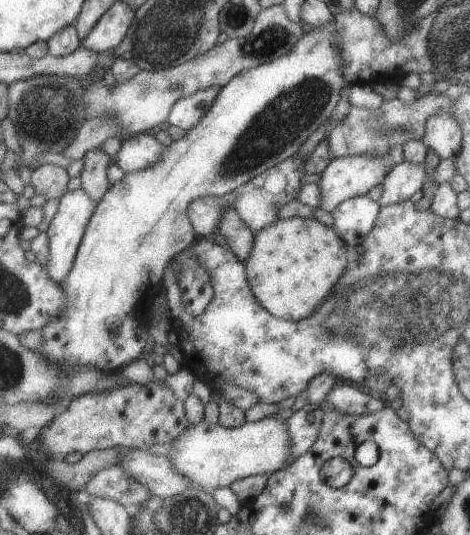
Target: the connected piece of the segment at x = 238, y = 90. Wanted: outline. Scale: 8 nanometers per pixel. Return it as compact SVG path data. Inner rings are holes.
M334 25L312 27L303 32L290 53L270 63L238 72L219 89L210 110L198 120L198 124L186 131L182 138L170 142L156 164L125 174L124 180L110 185L95 204L66 279L58 284L65 293L64 308L46 327L40 328L42 346L38 352L44 360L54 366L60 364L64 370L88 367L104 372L120 370L136 361L146 346L150 310L158 292L163 289L164 268L197 238L186 216L190 200L236 192L250 178L292 157L308 136L328 120L340 99L338 92L345 82L340 64L342 60Z

